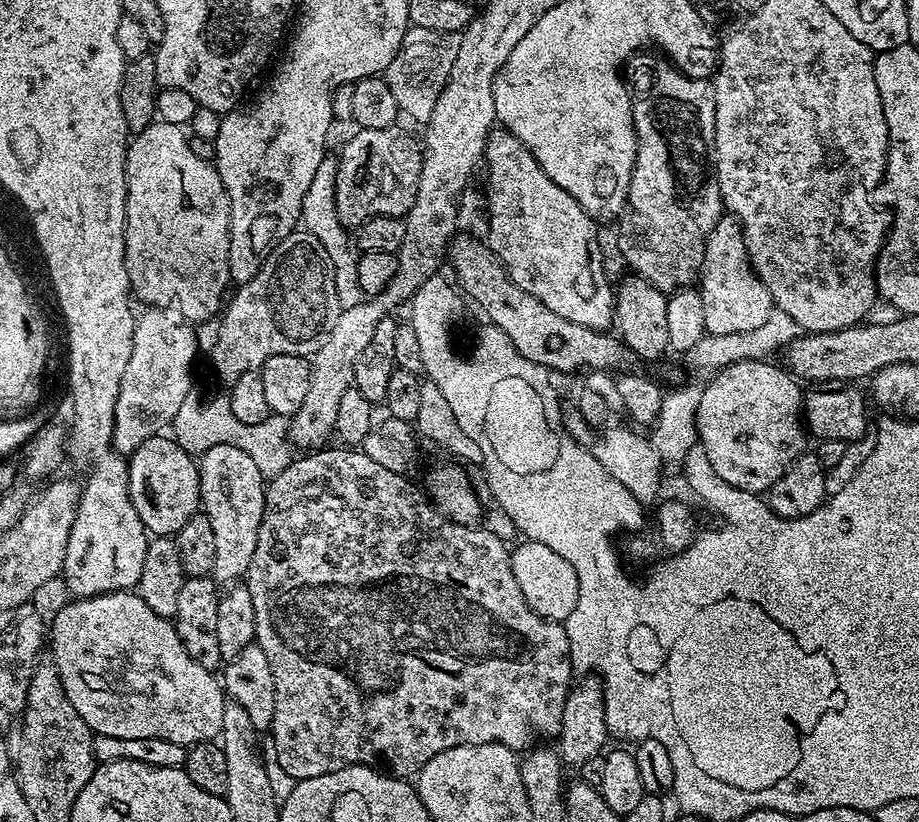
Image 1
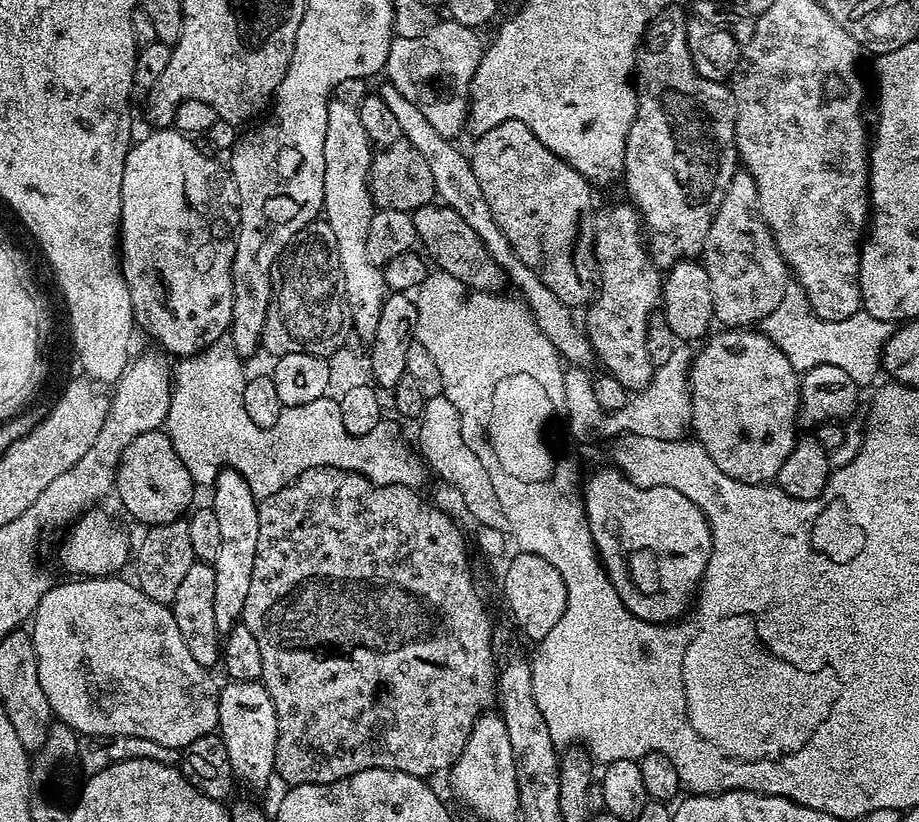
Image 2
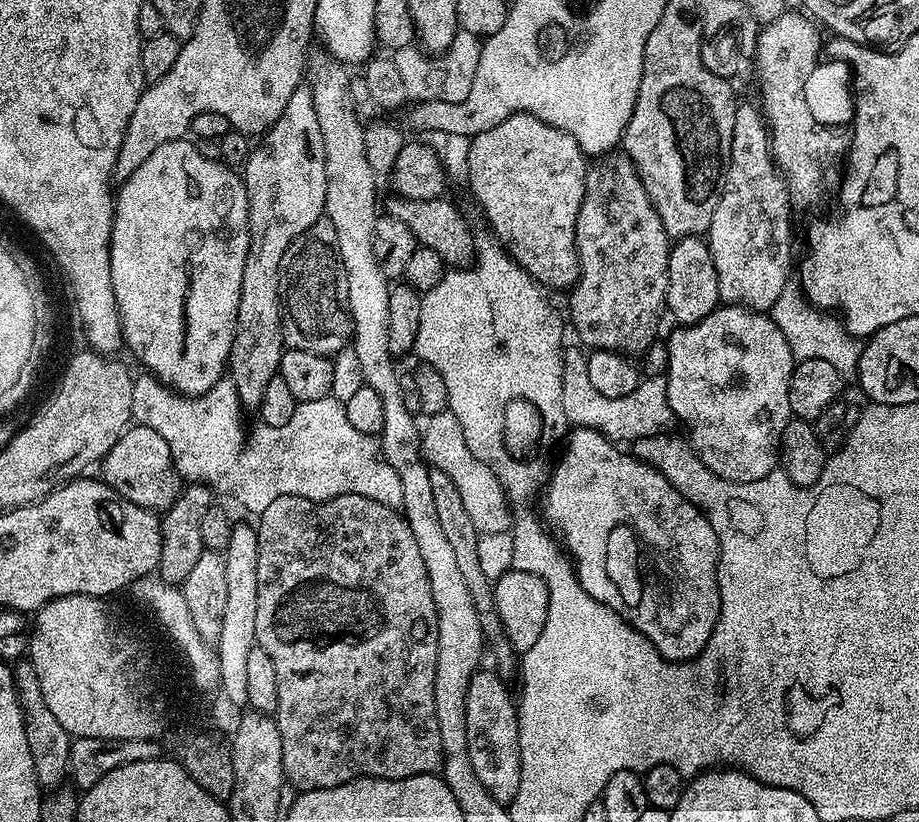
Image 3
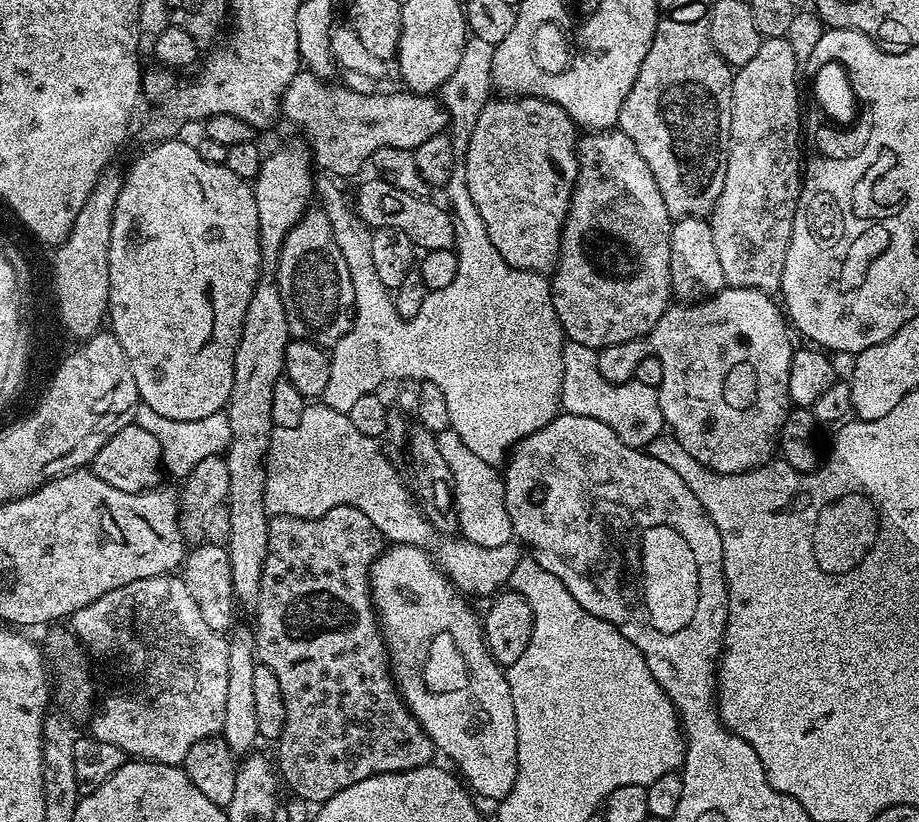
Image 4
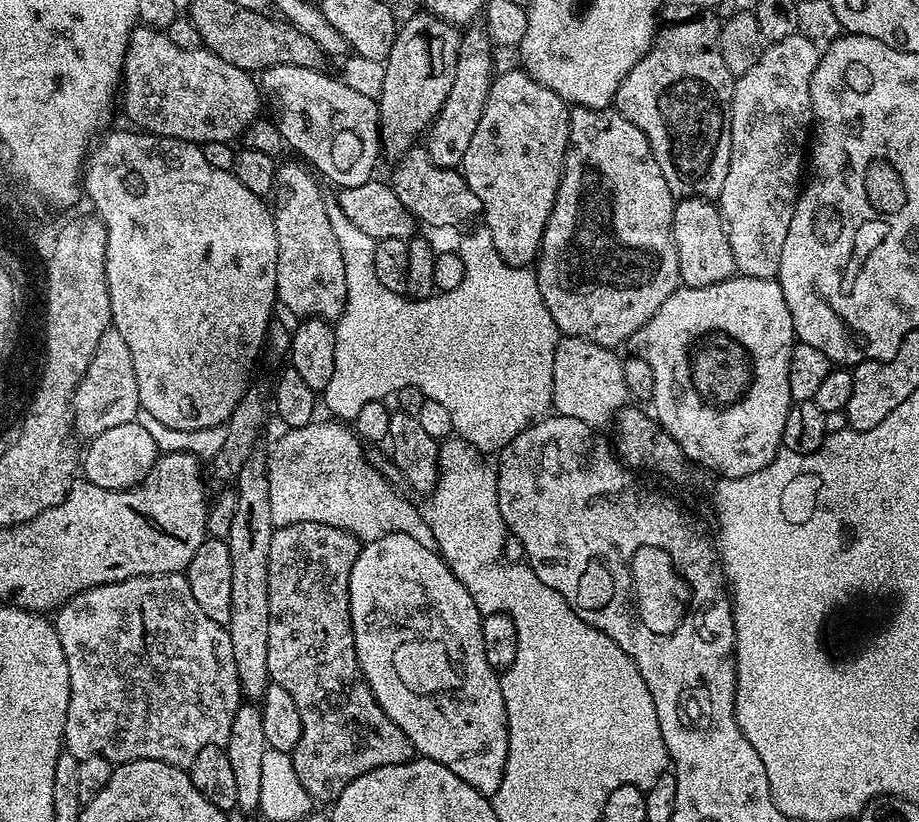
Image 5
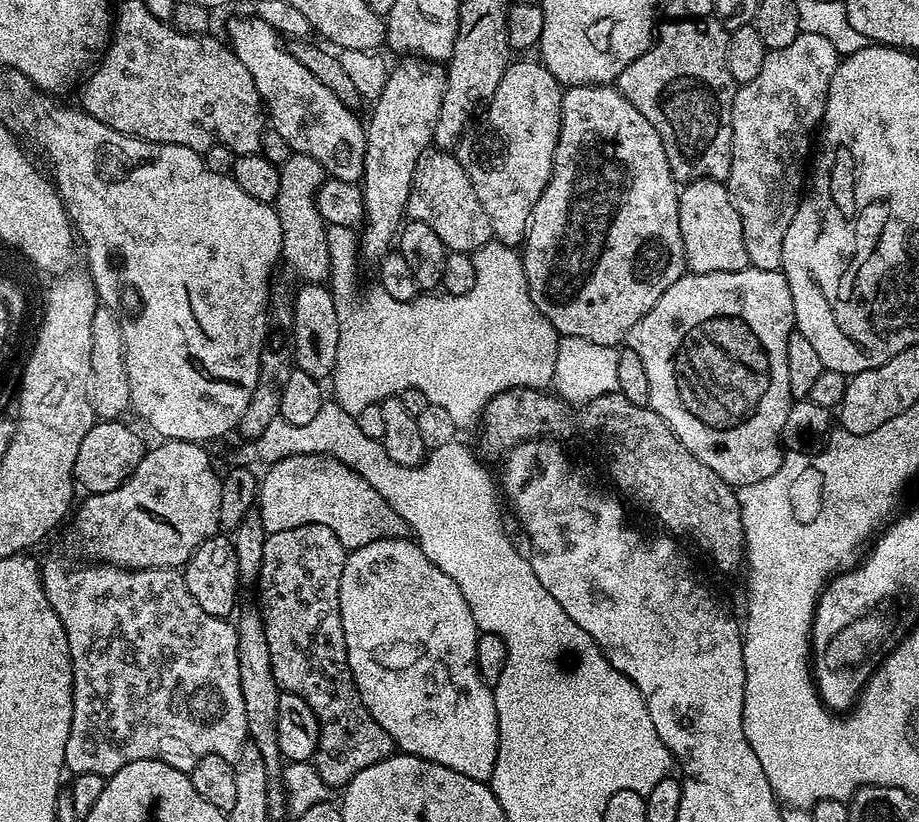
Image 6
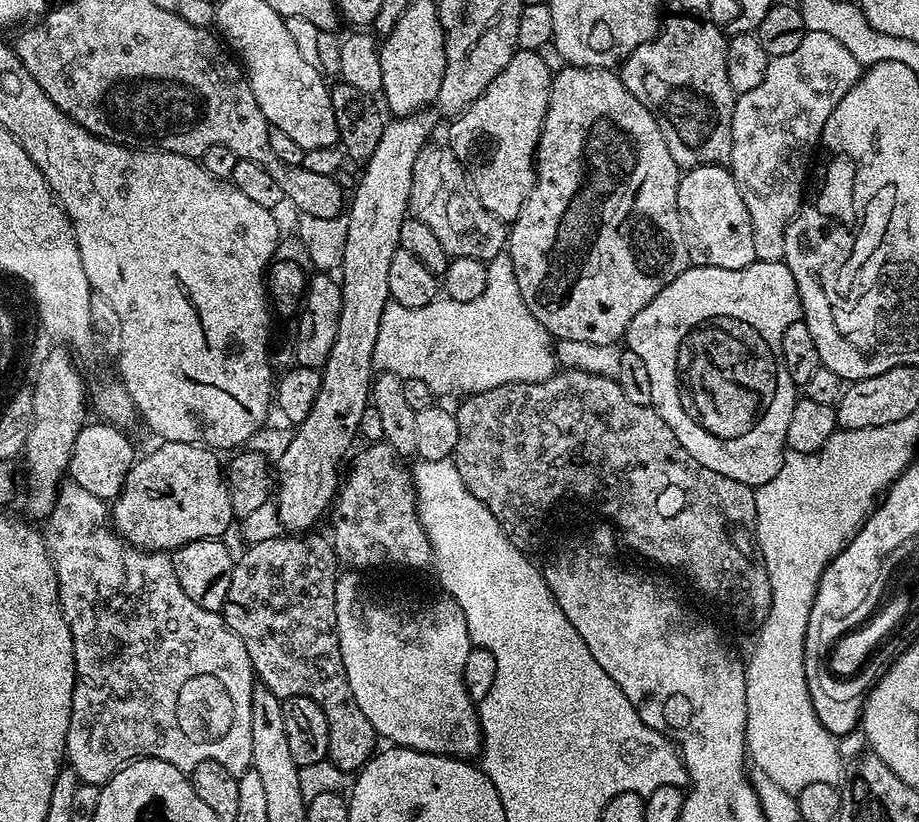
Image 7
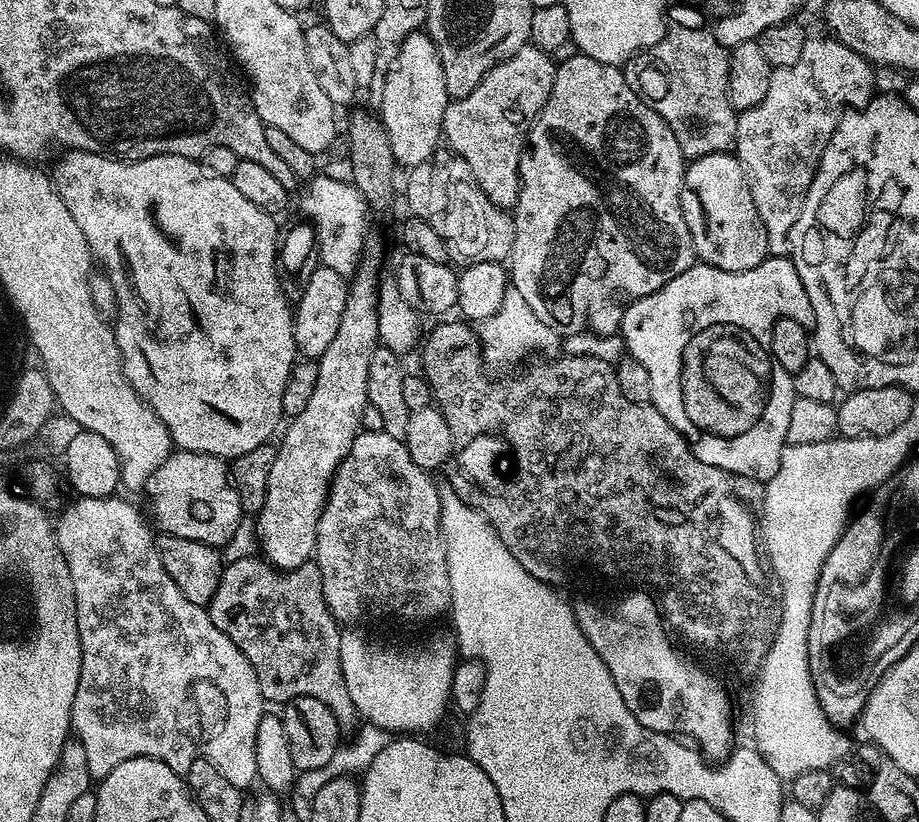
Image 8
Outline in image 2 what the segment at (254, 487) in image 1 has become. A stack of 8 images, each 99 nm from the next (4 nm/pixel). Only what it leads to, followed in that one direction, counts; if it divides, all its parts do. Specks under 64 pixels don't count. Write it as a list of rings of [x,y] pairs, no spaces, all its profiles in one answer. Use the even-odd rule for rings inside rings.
[[[221,467],[210,491],[210,506],[214,510],[214,518],[218,518],[218,527],[222,534],[218,558],[211,561],[214,570],[214,626],[218,626],[222,634],[227,634],[241,623],[244,614],[250,578],[254,575],[254,554],[258,554],[260,506],[244,475],[234,468]]]

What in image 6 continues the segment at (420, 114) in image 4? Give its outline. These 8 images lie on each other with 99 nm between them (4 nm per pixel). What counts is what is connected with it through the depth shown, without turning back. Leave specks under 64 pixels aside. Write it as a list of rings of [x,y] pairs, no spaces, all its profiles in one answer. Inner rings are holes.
[[[258,15],[240,16],[228,24],[227,43],[233,52],[250,70],[250,78],[254,78],[254,86],[258,86],[258,94],[264,101],[267,119],[271,131],[282,134],[293,152],[310,154],[310,158],[318,158],[322,162],[325,173],[334,179],[359,181],[364,175],[364,155],[368,133],[363,119],[356,117],[353,109],[347,108],[337,96],[302,62],[298,62],[288,52],[277,31],[269,26]]]

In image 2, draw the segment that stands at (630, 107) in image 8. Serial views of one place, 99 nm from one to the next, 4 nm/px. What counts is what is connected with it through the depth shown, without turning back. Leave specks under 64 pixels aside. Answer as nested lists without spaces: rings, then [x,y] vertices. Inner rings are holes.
[[[631,203],[612,204],[595,213],[594,235],[592,237],[592,254],[594,272],[598,277],[598,287],[587,305],[582,329],[588,336],[596,359],[604,363],[603,371],[613,376],[629,393],[640,392],[652,380],[653,366],[650,352],[646,350],[646,330],[648,319],[657,311],[662,300],[662,272],[652,262],[648,254],[645,237],[642,235],[642,221],[639,212]]]

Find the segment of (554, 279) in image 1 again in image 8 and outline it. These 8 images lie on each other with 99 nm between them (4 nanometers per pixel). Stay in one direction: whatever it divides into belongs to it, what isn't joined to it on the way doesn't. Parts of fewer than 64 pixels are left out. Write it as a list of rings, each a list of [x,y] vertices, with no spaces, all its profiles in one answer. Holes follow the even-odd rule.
[[[529,42],[518,54],[501,64],[495,64],[466,94],[466,98],[452,100],[444,115],[443,139],[447,147],[470,166],[470,174],[478,182],[482,194],[505,210],[516,207],[520,196],[520,156],[528,143],[528,132],[550,98],[556,77],[556,64],[549,53]]]

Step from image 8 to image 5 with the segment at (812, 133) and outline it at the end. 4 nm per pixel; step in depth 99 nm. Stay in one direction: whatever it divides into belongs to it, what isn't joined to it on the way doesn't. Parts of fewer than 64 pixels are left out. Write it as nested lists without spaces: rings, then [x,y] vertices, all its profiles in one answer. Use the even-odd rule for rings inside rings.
[[[797,34],[774,40],[746,74],[735,77],[730,166],[726,182],[722,182],[718,207],[739,275],[763,280],[775,280],[780,275],[782,246],[796,208],[801,187],[800,167],[806,164],[806,145],[814,124],[810,78],[818,66],[820,53],[817,41],[809,36]]]

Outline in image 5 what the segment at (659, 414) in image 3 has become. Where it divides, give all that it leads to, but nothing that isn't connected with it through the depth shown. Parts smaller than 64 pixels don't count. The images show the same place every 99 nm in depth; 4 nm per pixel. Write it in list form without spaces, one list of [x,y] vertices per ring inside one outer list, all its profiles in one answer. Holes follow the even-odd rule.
[[[561,335],[554,350],[554,386],[552,408],[555,415],[578,418],[599,429],[629,403],[626,381],[622,378],[622,360],[611,348],[603,348],[586,338]]]

